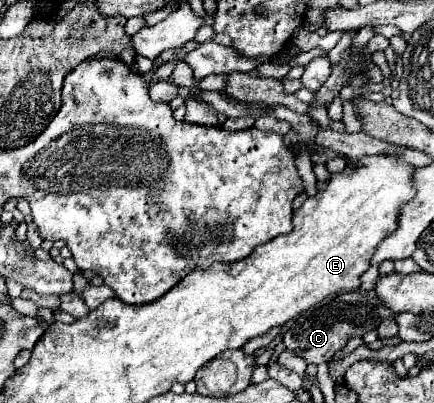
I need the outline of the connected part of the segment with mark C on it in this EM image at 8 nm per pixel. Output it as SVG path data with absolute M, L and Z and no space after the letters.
M349 291L339 293L333 299L301 313L297 319L289 323L289 329L283 333L283 343L287 349L293 349L299 357L303 357L307 363L319 365L333 359L337 351L341 351L351 337L361 337L367 331L379 327L379 323L385 317L393 317L393 311L385 309L381 301L371 291Z

